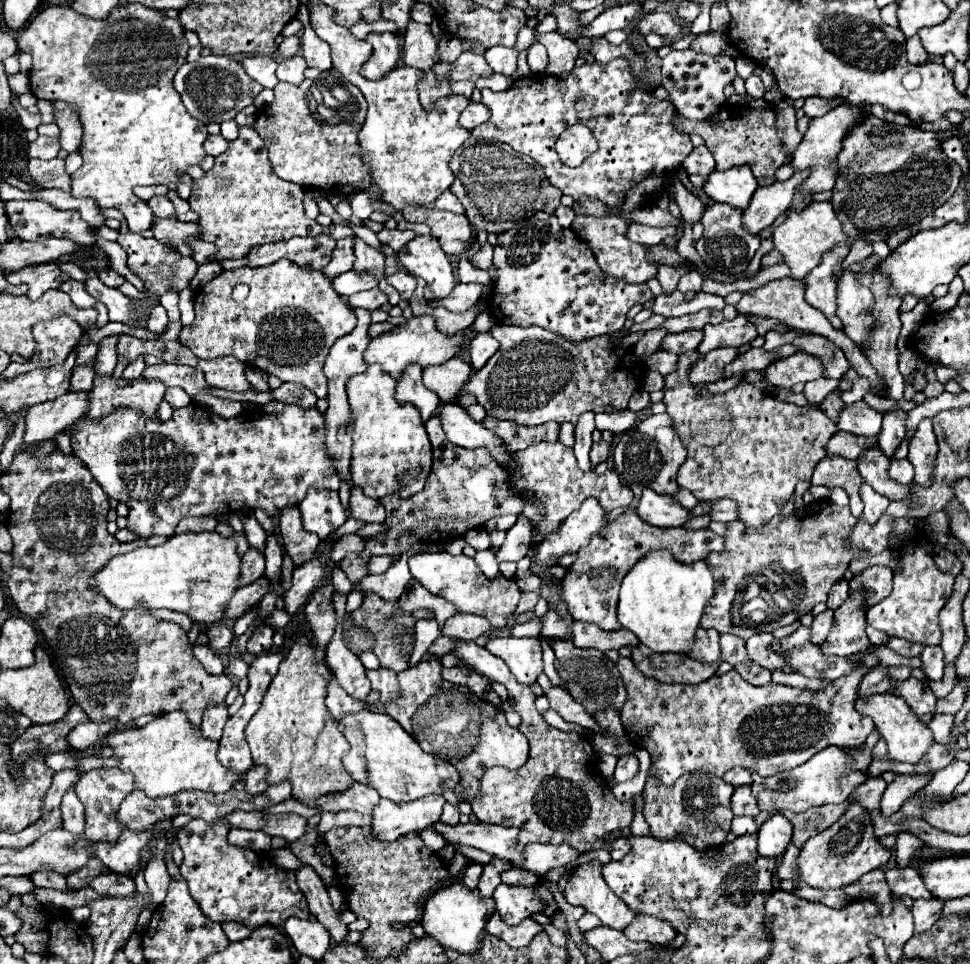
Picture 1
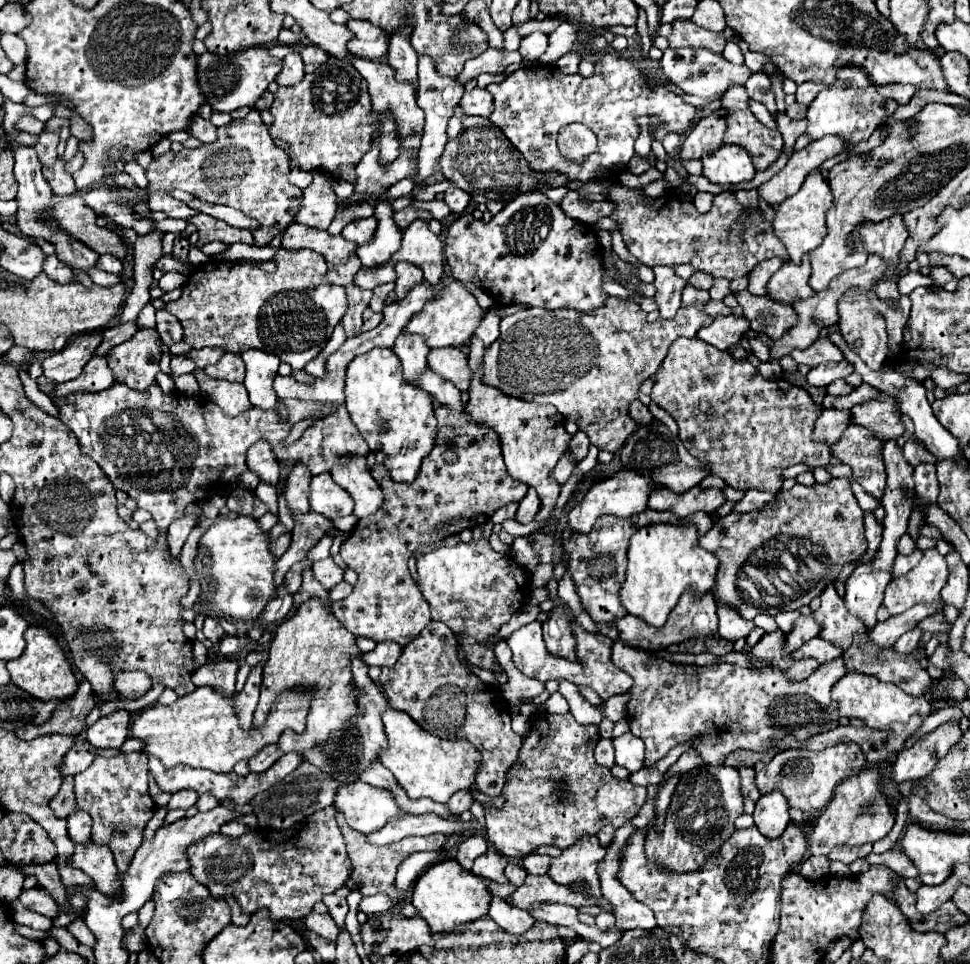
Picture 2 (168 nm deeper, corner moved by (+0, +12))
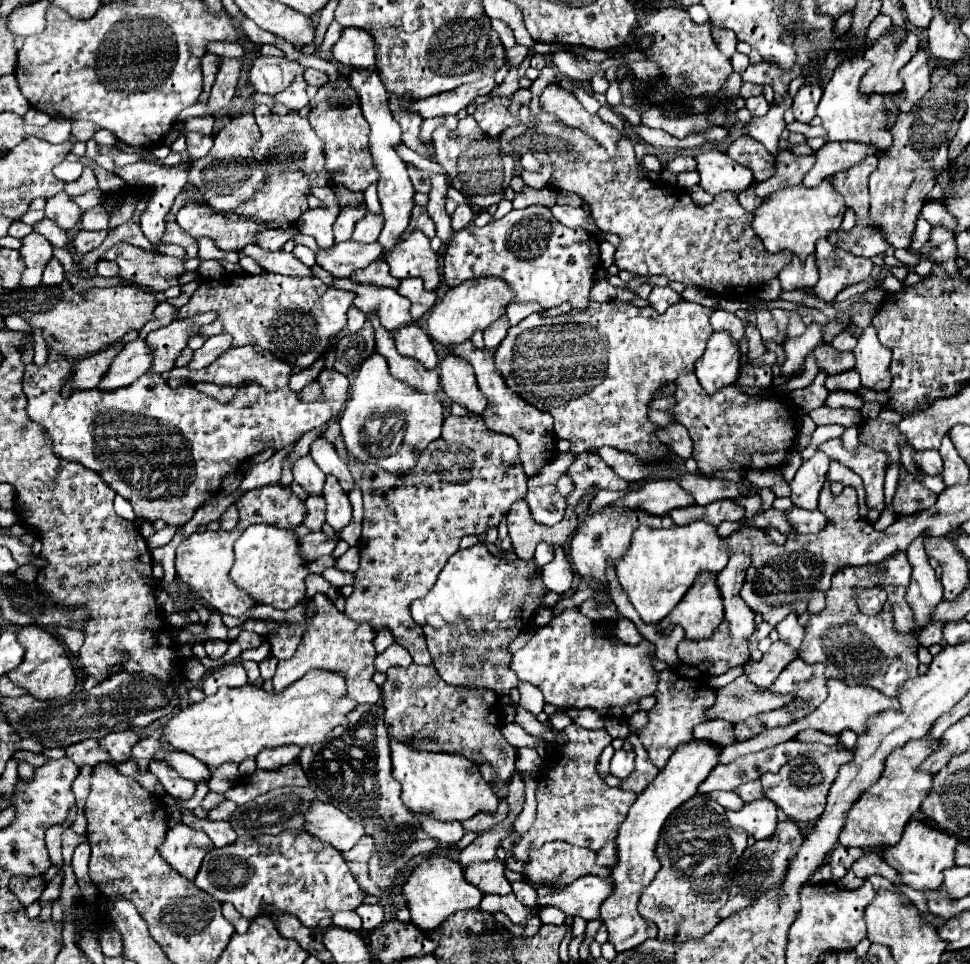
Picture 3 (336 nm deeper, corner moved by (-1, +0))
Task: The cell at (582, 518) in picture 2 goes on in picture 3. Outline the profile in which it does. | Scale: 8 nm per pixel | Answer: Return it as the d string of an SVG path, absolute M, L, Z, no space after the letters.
M651 480L643 490L631 492L617 502L625 508L641 508L655 516L669 514L675 508L687 508L695 504L693 496L685 492L675 480Z

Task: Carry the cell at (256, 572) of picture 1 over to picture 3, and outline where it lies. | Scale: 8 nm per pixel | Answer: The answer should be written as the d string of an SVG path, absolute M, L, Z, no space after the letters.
M311 532L305 538L301 538L301 556L303 556L303 560L309 560L309 562L317 560L319 556L331 554L339 540L341 540L339 534L327 536L323 532Z

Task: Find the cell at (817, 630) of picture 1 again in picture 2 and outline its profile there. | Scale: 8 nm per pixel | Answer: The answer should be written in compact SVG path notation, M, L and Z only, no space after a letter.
M812 614L800 616L800 618L794 622L794 628L792 628L790 636L788 636L786 648L788 648L790 652L794 652L794 650L798 650L804 642L808 642L808 640L814 638L814 636L818 636L820 632L822 632L822 626L814 620Z

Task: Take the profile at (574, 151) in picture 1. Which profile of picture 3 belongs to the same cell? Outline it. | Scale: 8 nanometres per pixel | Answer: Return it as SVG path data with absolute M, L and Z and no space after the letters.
M495 96L495 98L487 100L485 104L481 104L475 112L475 120L477 120L481 132L489 138L499 138L511 126L521 126L521 124L527 126L525 133L517 137L514 145L547 152L551 158L551 164L553 164L553 176L549 180L549 186L555 190L575 192L577 196L581 196L591 206L591 212L593 212L593 218L595 218L595 224L599 226L599 230L617 234L621 238L621 244L615 252L615 264L621 270L627 270L627 272L633 272L639 276L661 274L661 276L667 276L669 280L677 280L685 286L693 284L703 290L717 292L723 298L739 298L739 294L757 292L757 288L767 284L771 278L777 278L777 274L791 262L791 256L793 256L791 252L769 254L763 248L763 242L755 236L755 232L751 228L753 214L743 210L735 192L723 192L723 194L715 196L715 200L711 204L699 206L691 200L689 192L681 190L679 186L671 186L671 184L665 186L665 184L649 182L645 178L641 166L637 164L633 142L627 136L623 136L617 142L617 154L609 156L607 150L603 150L603 146L599 142L595 142L595 138L583 134L577 128L563 124L555 114L549 114L545 110L541 110L539 114L533 114L529 110L529 106L521 106L519 114L513 116L509 112L509 104L511 104L511 96Z

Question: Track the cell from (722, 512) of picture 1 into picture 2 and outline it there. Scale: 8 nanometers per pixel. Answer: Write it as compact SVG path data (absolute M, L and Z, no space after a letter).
M748 490L748 492L744 492L744 498L734 504L734 512L752 512L754 508L762 508L770 500L774 500L774 496L770 496L768 492Z

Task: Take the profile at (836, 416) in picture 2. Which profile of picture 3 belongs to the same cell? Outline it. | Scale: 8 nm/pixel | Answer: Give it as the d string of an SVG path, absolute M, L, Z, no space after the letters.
M815 452L815 456L801 464L793 482L791 482L791 500L793 506L803 510L817 510L819 492L825 482L825 474L829 470L829 456L823 452Z

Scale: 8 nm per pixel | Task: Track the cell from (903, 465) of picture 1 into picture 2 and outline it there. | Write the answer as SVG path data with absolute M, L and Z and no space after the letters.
M910 438L910 440L904 444L902 454L904 454L906 462L912 464L912 466L918 466L918 464L922 464L922 462L936 462L934 456L930 456L930 452L926 452L926 448L924 448L916 438Z

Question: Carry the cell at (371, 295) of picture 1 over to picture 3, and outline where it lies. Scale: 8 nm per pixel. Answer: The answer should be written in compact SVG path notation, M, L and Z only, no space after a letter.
M381 258L381 260L373 260L367 268L355 270L355 272L351 274L351 280L353 280L353 282L359 282L359 284L399 288L399 280L395 280L395 278L389 274L389 266L387 266L387 262L385 262L383 258Z

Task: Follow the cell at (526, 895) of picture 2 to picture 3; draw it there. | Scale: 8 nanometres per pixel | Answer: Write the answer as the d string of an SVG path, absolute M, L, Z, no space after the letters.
M587 874L575 880L573 884L559 888L559 894L539 898L539 904L557 906L569 916L581 916L585 920L595 920L599 916L599 906L611 894L613 894L611 878L599 878L599 876Z

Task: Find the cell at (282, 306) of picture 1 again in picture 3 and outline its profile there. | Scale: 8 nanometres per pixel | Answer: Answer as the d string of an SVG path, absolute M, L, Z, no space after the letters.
M265 272L261 276L251 276L251 274L223 274L217 280L203 280L191 300L179 308L177 318L191 318L203 312L219 312L217 320L203 328L201 336L209 338L215 334L231 334L235 344L233 346L247 346L247 344L257 344L269 352L273 352L279 360L285 360L293 364L297 370L303 370L311 366L329 346L331 336L339 334L345 324L347 324L347 310L353 306L355 292L347 290L337 290L327 284L323 284L319 278L293 278L293 276L279 276L273 272Z

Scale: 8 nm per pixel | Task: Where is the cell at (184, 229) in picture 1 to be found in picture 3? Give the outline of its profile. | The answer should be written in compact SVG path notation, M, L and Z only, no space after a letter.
M249 244L249 246L243 248L243 252L239 252L239 254L251 256L251 258L257 260L267 272L279 272L279 274L285 274L285 276L313 276L313 272L311 272L309 266L305 266L299 258L295 258L293 254L287 254L287 252L283 252L283 250L269 252L269 250L259 248L257 244Z

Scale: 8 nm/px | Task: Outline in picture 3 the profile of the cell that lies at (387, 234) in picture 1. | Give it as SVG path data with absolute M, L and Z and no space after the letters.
M415 206L413 208L413 216L409 220L409 228L407 230L421 230L429 238L435 236L435 226L433 226L433 220L429 218L429 214L427 214L427 208L423 208L423 206Z

